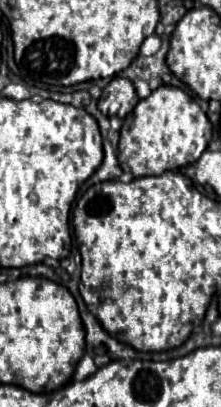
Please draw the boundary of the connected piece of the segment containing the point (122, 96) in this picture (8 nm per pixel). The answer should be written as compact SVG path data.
M117 76L103 90L103 96L99 98L97 106L103 114L125 118L135 108L137 102L139 102L139 98L137 98L137 92L133 88L133 82Z

